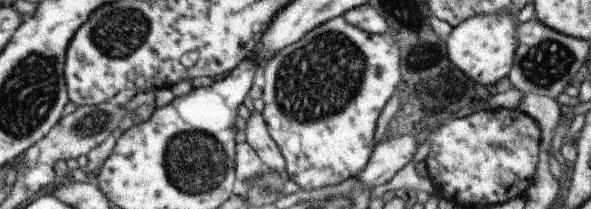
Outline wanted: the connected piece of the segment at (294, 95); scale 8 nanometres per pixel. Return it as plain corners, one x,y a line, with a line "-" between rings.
340,16
317,26
262,65
265,77
262,113
284,155
289,178
302,190
315,190
360,176
378,144
374,142
374,132
380,115
401,84
400,44
396,38
388,33
368,34

